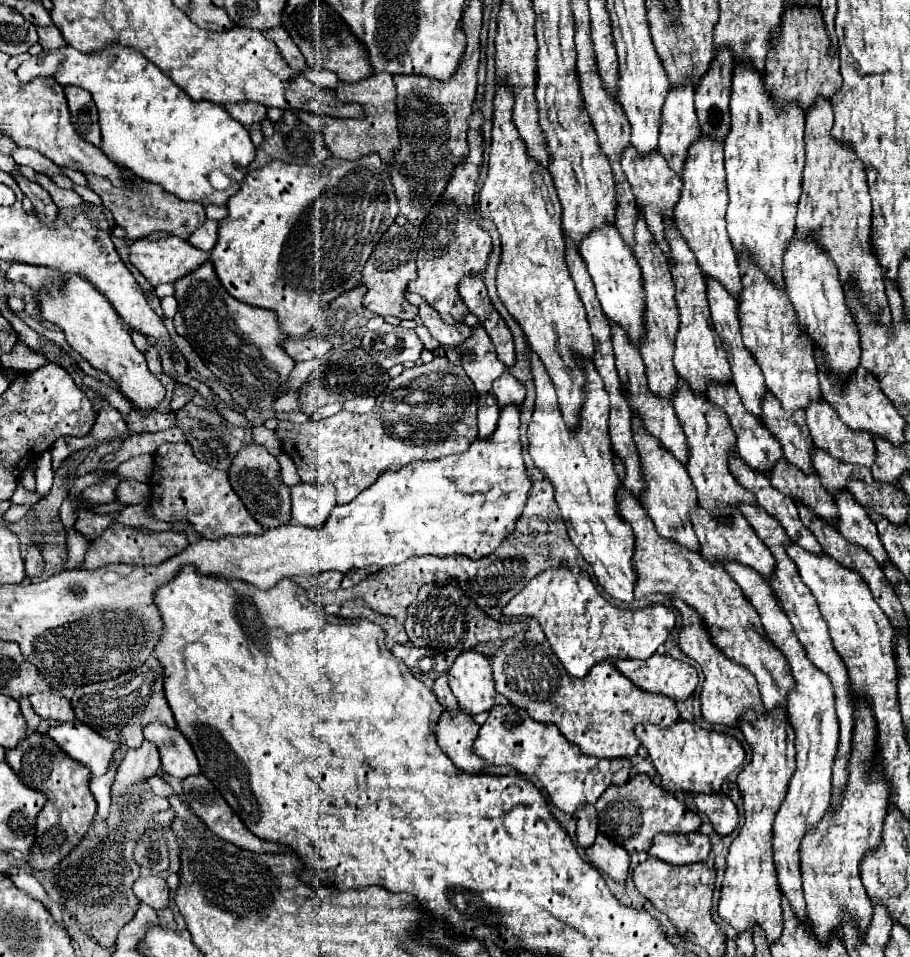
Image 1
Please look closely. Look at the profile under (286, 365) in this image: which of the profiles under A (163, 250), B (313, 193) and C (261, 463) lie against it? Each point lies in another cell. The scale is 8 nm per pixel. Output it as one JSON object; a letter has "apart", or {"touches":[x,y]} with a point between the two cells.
{"A":{"touches":[192,271]},"B":{"touches":[245,302]},"C":"apart"}

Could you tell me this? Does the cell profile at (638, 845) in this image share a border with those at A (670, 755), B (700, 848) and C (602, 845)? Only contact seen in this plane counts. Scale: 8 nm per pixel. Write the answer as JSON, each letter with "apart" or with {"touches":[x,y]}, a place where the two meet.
{"A":{"touches":[665,790]},"B":{"touches":[669,833]},"C":{"touches":[614,841]}}

